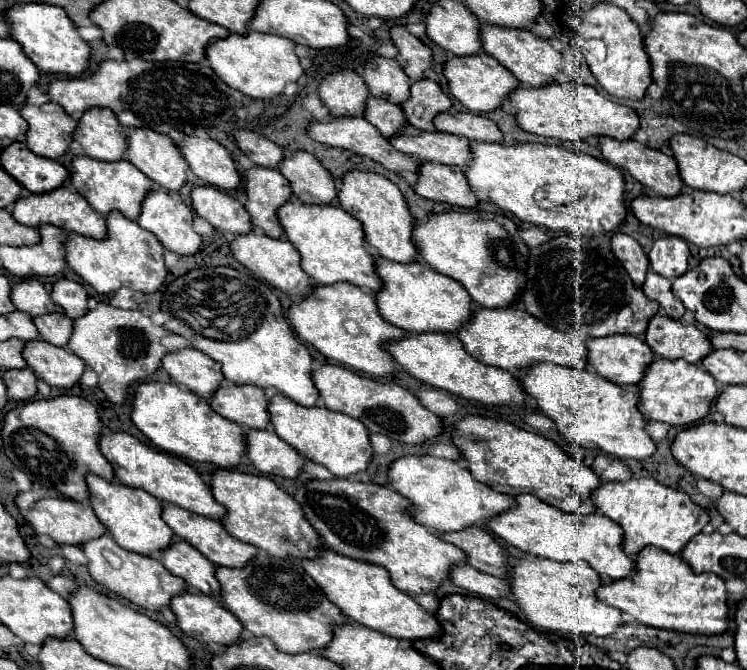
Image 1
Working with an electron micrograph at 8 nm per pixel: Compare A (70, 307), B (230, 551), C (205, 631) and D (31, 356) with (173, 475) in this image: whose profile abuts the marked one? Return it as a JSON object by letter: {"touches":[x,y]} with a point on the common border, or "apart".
{"A":"apart","B":{"touches":[189,511]},"C":"apart","D":"apart"}

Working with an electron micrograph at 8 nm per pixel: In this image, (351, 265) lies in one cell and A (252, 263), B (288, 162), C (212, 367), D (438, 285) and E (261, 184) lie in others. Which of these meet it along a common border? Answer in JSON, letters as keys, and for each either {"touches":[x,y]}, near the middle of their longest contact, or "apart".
{"A":{"touches":[299,259]},"B":{"touches":[313,203]},"C":"apart","D":{"touches":[376,273]},"E":{"touches":[278,218]}}

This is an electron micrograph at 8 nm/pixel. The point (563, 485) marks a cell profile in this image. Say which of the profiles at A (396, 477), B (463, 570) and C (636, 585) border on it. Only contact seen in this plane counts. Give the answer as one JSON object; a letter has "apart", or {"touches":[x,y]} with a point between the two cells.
{"A":{"touches":[484,483]},"B":"apart","C":"apart"}

